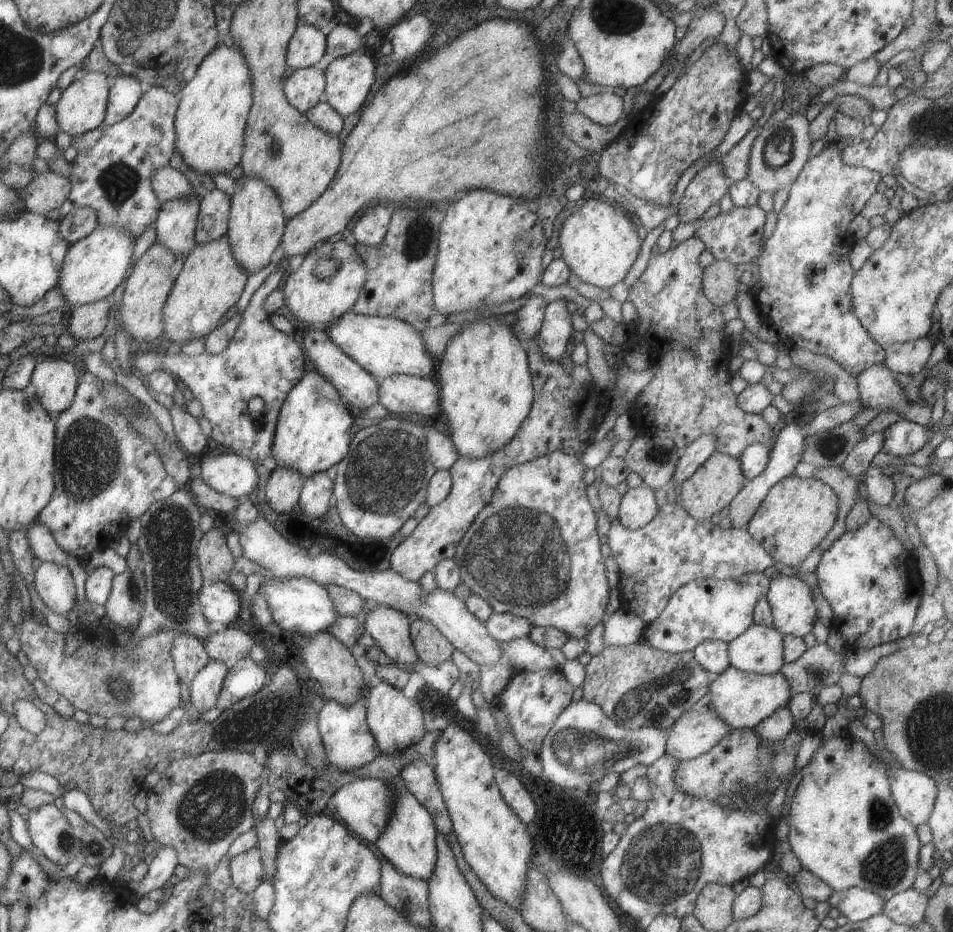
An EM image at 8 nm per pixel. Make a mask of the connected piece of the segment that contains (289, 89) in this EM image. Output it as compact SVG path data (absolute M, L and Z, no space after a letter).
M318 66L296 69L283 80L286 102L299 113L305 113L324 97L324 72Z

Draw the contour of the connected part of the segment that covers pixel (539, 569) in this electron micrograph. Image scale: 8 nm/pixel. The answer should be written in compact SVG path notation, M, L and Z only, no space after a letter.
M554 451L547 455L535 458L524 464L510 467L497 484L492 498L488 504L475 516L473 523L464 533L457 546L453 559L460 569L461 581L471 590L472 594L483 598L495 613L508 613L525 618L532 627L554 627L565 632L570 639L587 637L593 628L602 622L602 615L610 589L607 585L604 570L605 549L599 544L599 535L596 532L596 514L589 504L586 494L586 484L583 481L585 469L579 461L579 457L565 455Z

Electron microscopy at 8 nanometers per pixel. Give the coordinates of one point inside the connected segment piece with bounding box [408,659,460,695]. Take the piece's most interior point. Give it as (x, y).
(440, 678)

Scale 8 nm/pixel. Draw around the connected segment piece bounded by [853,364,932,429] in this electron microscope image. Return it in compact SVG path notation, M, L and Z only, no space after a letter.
M884 364L867 366L853 380L853 391L863 406L876 409L878 413L895 412L900 419L932 428L931 410L908 400L894 374Z

